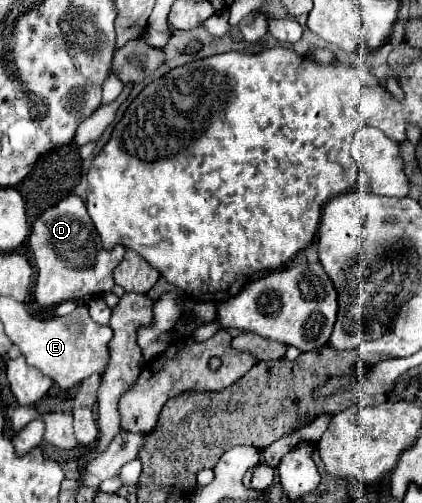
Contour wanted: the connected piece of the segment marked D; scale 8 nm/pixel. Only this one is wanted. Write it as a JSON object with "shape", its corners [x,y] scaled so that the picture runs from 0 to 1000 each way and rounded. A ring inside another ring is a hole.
{"shape":[[[187,388],[154,392],[88,431],[73,451],[69,491],[88,527],[88,567],[78,586],[97,614],[126,614],[154,598],[258,583],[273,567],[268,535],[296,507],[296,491],[282,487],[263,499],[244,495],[235,463],[216,443],[206,412]]]}

